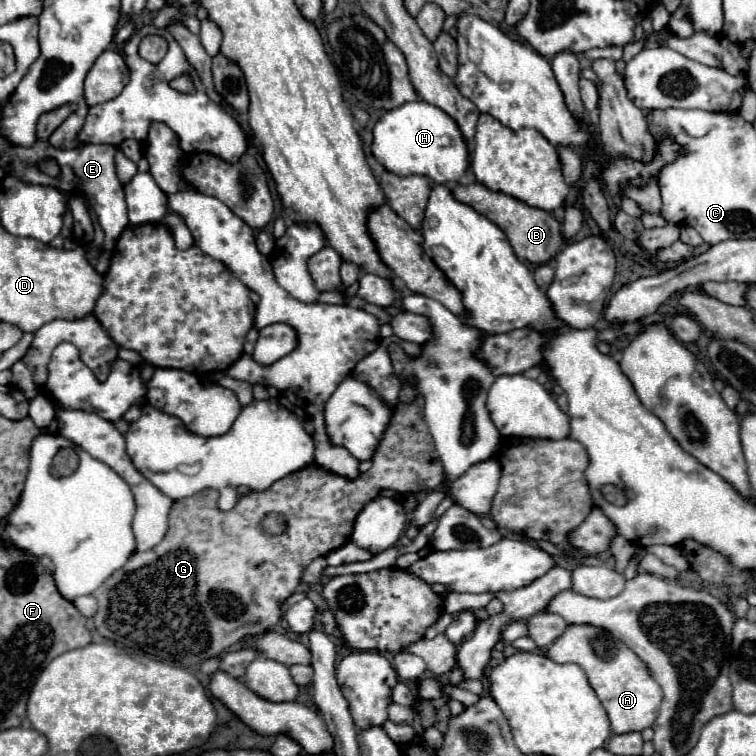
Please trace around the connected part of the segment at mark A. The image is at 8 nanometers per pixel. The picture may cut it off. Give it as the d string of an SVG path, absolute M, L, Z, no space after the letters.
M569 624L567 630L547 648L545 656L553 662L573 662L585 670L591 688L607 710L613 734L641 732L653 726L663 692L649 676L641 658L623 642L613 638L607 630L587 624Z

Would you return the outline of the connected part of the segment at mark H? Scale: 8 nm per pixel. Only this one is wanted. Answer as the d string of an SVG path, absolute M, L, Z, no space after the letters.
M423 100L405 102L403 106L385 112L373 128L371 152L389 172L397 176L429 176L435 184L459 182L469 166L467 142L463 140L459 126L443 110Z

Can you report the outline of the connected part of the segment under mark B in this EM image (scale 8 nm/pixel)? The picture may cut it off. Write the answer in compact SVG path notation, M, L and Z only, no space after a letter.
M459 184L453 190L453 196L459 202L463 202L463 204L471 206L473 210L477 210L479 214L483 214L485 218L489 218L495 226L499 226L505 232L505 236L507 236L507 240L509 240L509 244L515 250L519 260L527 260L531 264L547 264L549 260L553 260L557 256L557 252L565 244L561 226L551 212L531 208L517 198L511 198L507 194L501 194L501 192L491 192L481 184L469 184L469 186Z

